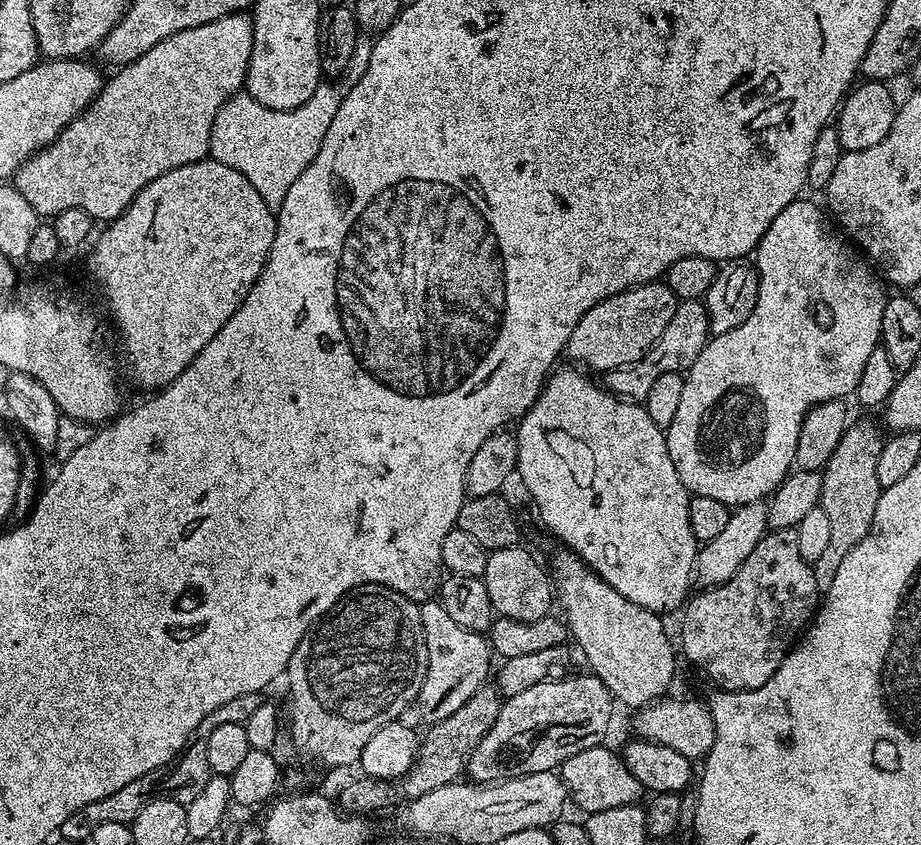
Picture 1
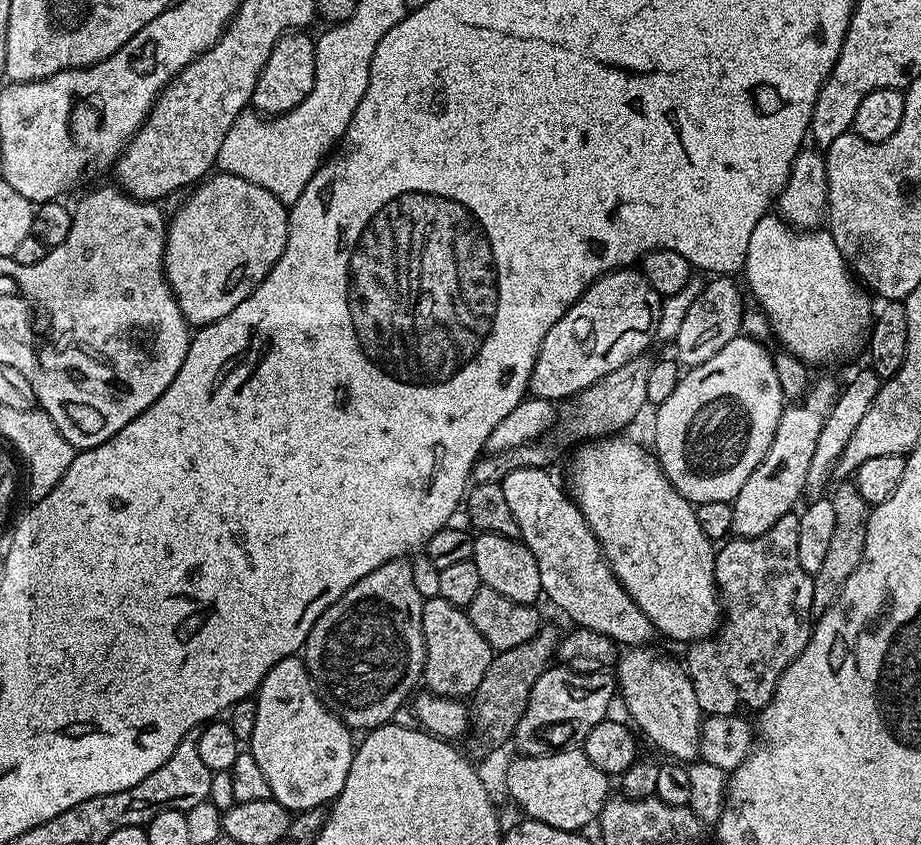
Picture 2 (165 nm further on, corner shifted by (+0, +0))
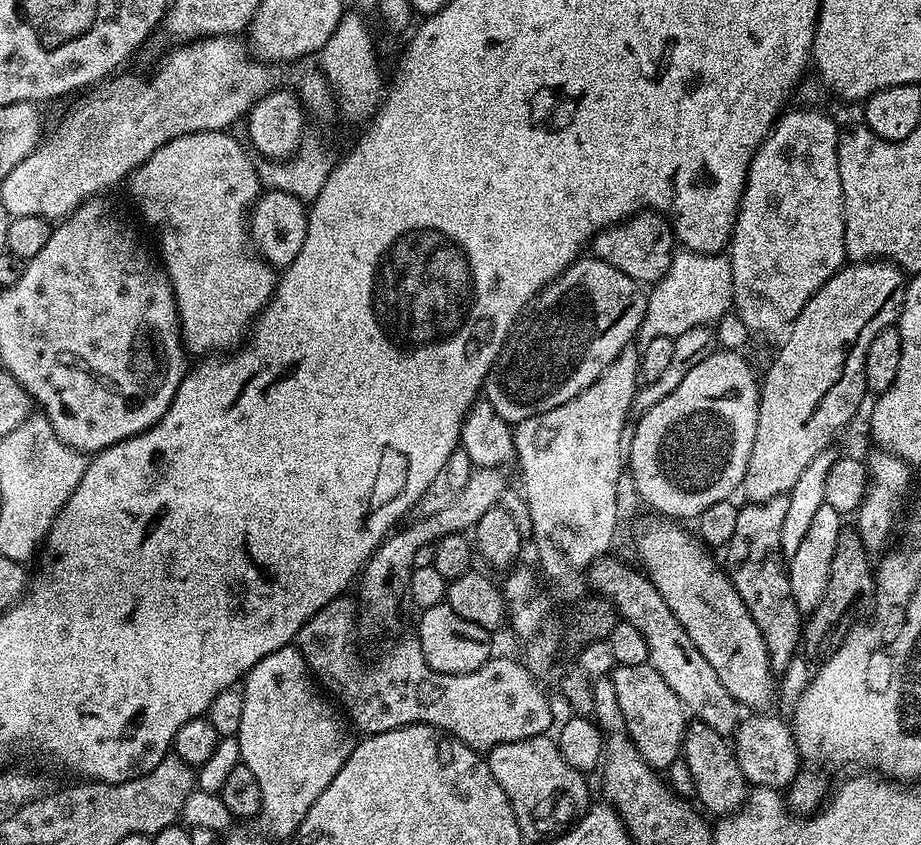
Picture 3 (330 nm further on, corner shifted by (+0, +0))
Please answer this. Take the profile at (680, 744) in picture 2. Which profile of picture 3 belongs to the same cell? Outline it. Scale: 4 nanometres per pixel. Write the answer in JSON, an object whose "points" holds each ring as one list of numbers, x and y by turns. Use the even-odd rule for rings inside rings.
{"points":[[689,723,682,737,682,759,686,766,690,766,690,774,694,774,695,799,704,803,705,813,713,812,713,817,723,818,740,810,748,797,750,785,738,766,731,743,725,737,705,724]]}

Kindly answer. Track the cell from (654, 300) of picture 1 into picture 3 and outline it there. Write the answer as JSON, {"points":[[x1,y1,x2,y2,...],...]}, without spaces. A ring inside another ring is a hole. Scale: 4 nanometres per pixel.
{"points":[[577,258,559,278,551,280,532,299,484,379,483,399,494,406,496,413,510,425,521,424,534,414,554,410,554,406,562,406,586,390,600,377,602,370,606,370,606,366,610,366,610,362,614,362,614,358,618,358,618,354,637,339,647,308,645,289,606,262,584,259]]}

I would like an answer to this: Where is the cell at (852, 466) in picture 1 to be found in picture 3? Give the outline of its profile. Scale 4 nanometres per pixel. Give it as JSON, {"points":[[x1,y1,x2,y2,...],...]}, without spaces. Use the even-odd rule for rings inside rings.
{"points":[[854,530,841,531,838,544,834,546,834,562,830,562,830,582,826,582,826,594,822,594,820,604,814,611,807,613,802,624,803,655,805,652,806,655,813,656,816,662,823,661,835,649,837,643,844,639,844,633,849,625,859,621,869,611,874,600,874,566,868,560,870,553,864,548,858,533]]}

